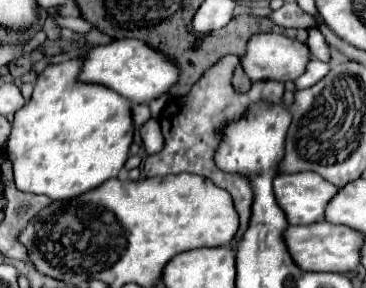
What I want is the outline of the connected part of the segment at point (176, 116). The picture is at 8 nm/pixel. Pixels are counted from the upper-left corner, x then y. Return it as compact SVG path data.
M231 54L221 58L217 64L213 64L191 88L191 92L175 102L171 102L161 116L161 126L163 126L163 136L165 136L165 146L159 154L153 154L145 160L145 174L147 176L167 176L167 174L181 174L181 172L191 172L191 174L199 174L209 178L211 182L215 182L219 188L227 190L233 196L235 208L239 212L241 218L241 228L239 234L233 240L233 246L241 240L241 234L247 228L249 222L249 214L251 214L251 188L247 178L241 178L237 174L225 174L221 172L215 162L213 162L213 152L217 148L217 134L215 130L229 122L239 118L245 108L257 100L267 100L267 102L279 102L283 92L285 92L285 84L277 82L277 80L259 80L251 84L249 92L237 92L231 84L233 78L233 70L239 64L239 56Z

